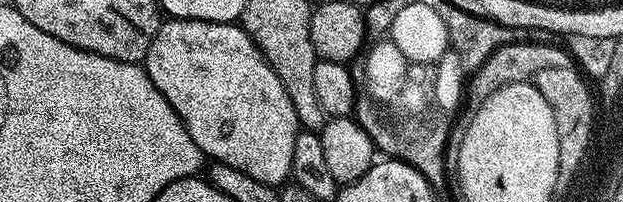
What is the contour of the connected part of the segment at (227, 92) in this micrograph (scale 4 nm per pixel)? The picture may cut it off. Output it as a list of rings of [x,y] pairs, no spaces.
[[[163,19],[148,48],[144,67],[156,90],[168,98],[172,110],[176,110],[188,134],[192,134],[192,142],[200,146],[203,157],[235,167],[257,182],[282,186],[291,179],[292,146],[296,146],[300,131],[296,110],[292,110],[280,78],[268,66],[253,38],[237,23]]]

